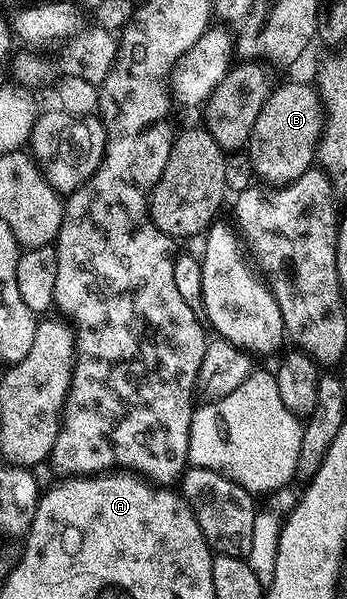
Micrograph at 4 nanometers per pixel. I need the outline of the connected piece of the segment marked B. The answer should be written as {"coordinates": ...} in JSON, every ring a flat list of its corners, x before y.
{"coordinates":[[290,81,287,85,275,84,264,107,260,107,256,127,252,127,248,158,253,176,270,187,290,185,300,179,300,175,315,164,323,124,324,106,313,84,301,85,298,81]]}

